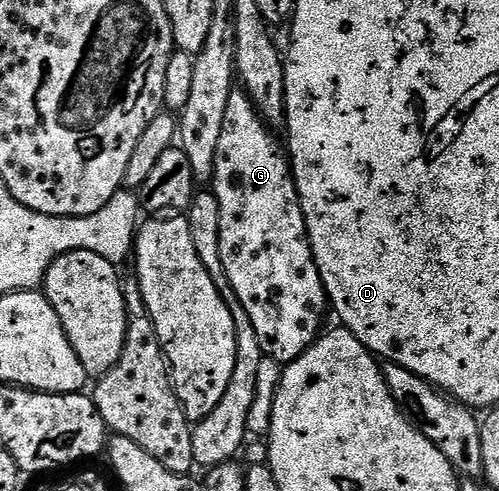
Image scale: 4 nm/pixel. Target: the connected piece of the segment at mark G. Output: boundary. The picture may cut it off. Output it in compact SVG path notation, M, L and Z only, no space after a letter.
M234 91L230 95L230 103L226 103L226 119L222 119L222 135L218 139L218 151L214 159L214 171L210 182L211 192L216 194L218 207L220 208L220 254L222 255L222 267L226 267L226 279L230 279L230 287L234 287L234 295L238 295L238 303L250 315L250 323L254 327L254 335L258 335L260 352L265 357L273 357L275 361L287 363L293 361L298 355L302 355L312 346L313 341L321 336L320 316L324 309L329 308L328 295L324 292L324 284L320 278L320 272L316 266L316 260L312 254L312 248L308 242L308 228L304 222L304 212L300 206L300 197L296 193L296 182L292 180L292 170L289 158L285 150L276 142L276 137L272 133L260 113L252 106L251 99L243 91Z

